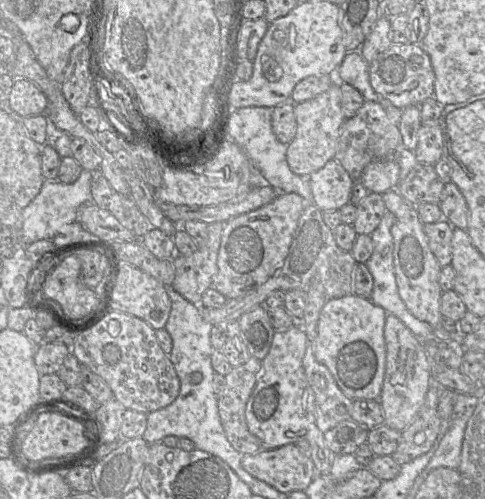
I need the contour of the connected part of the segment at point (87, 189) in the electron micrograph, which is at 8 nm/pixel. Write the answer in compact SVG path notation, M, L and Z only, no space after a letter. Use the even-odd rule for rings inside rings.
M82 169L78 179L72 184L56 180L45 180L39 194L22 209L22 229L20 243L27 246L39 240L52 240L59 231L76 221L78 208L92 202L91 197L92 172Z

